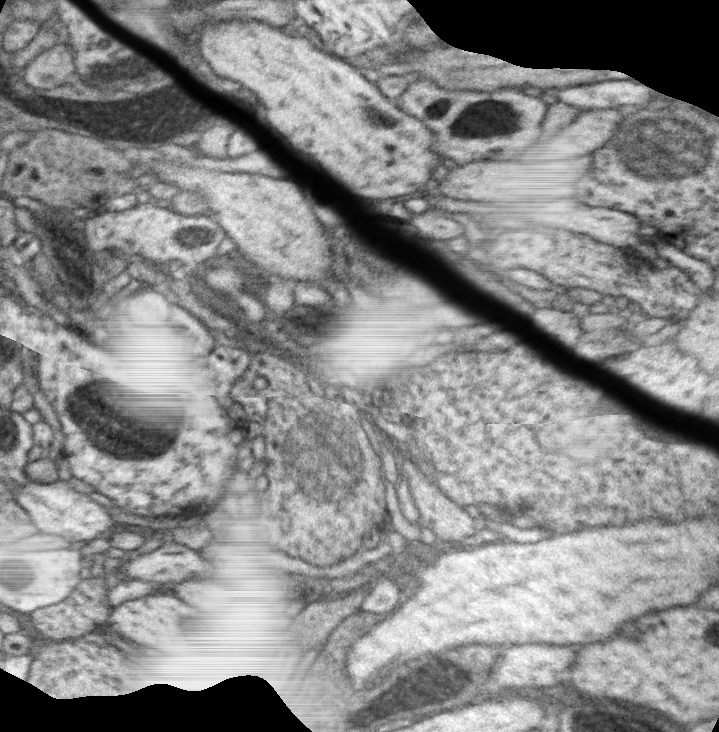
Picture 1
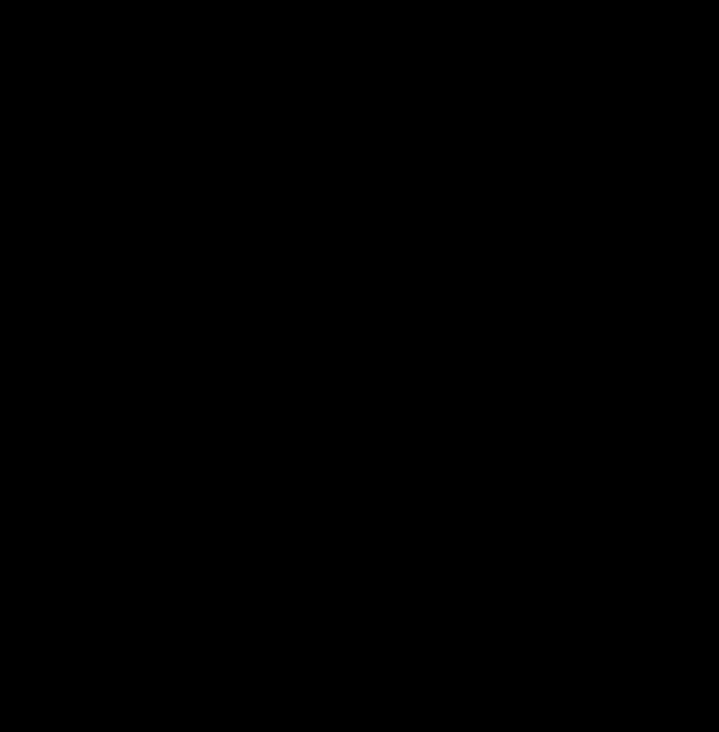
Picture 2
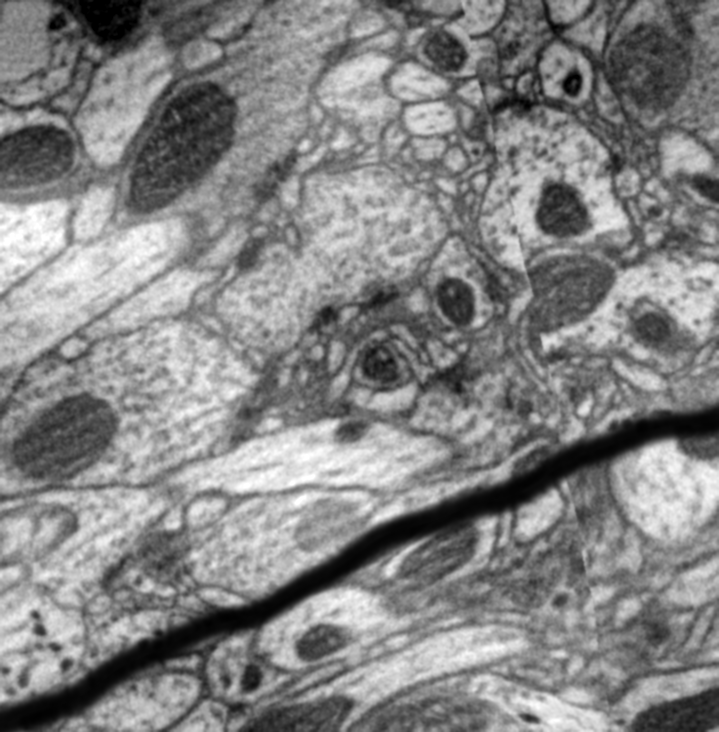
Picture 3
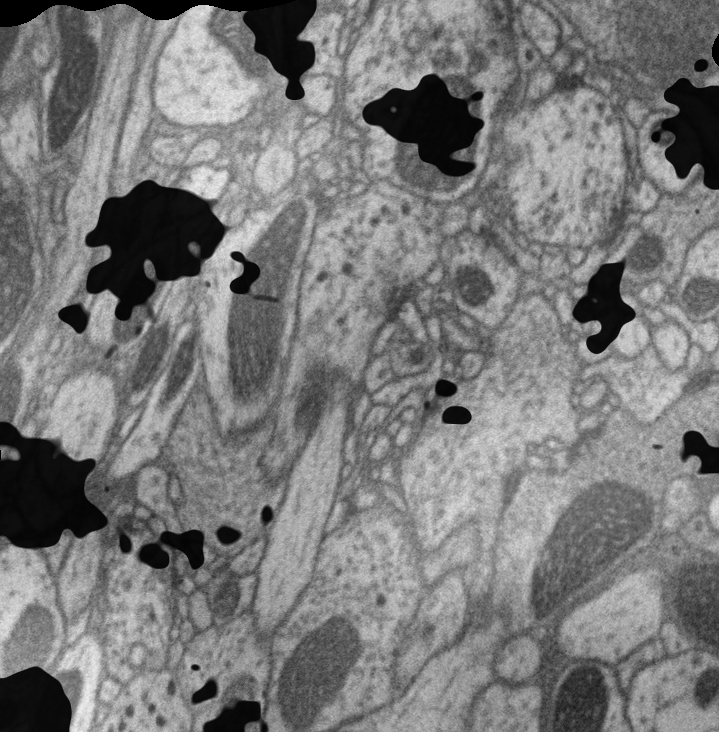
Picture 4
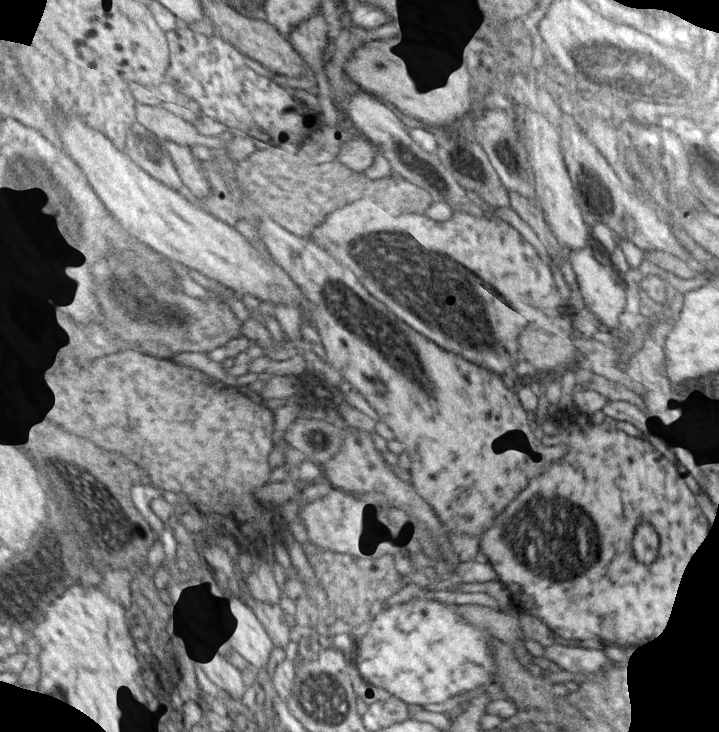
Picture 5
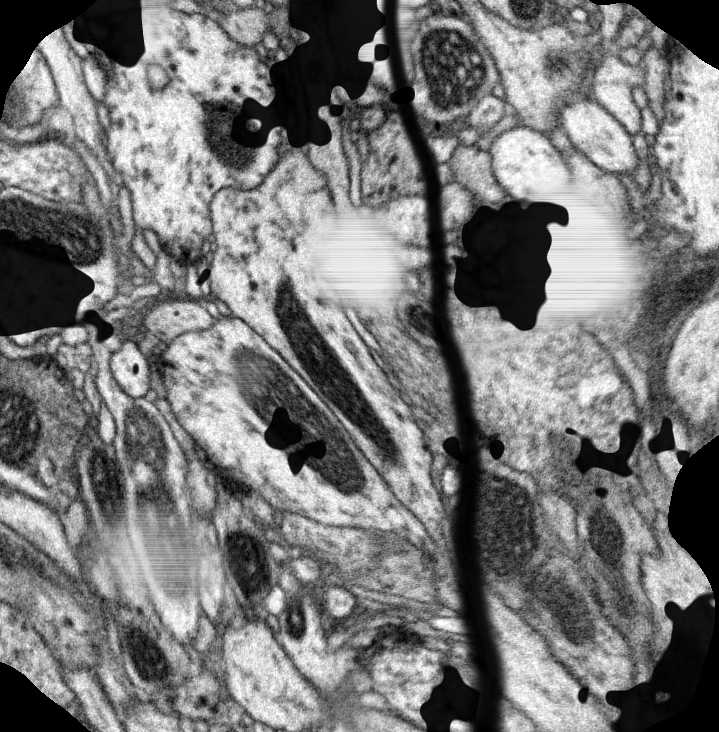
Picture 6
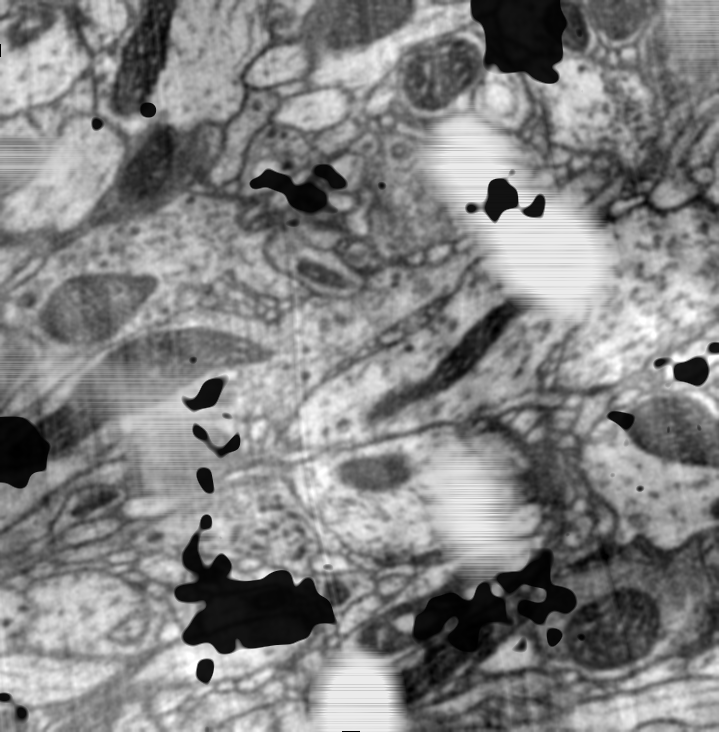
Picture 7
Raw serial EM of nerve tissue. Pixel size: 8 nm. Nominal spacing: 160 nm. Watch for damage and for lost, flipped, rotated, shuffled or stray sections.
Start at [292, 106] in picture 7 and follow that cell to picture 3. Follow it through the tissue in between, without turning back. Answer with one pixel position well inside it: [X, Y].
[438, 119]

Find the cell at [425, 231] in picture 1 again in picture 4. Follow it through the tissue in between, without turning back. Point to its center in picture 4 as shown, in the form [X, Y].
[150, 487]

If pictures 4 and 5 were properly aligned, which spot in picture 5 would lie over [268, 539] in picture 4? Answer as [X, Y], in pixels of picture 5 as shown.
[229, 224]

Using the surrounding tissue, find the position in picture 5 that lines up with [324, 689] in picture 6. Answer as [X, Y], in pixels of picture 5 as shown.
[315, 75]

